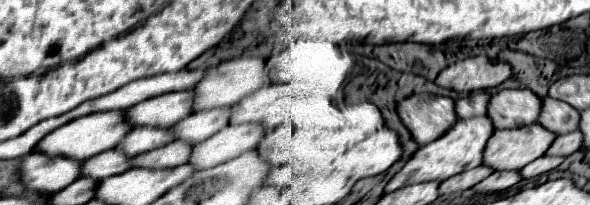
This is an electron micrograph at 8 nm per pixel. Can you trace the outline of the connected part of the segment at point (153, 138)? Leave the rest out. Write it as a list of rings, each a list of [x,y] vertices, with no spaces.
[[[133,128],[133,132],[129,136],[125,136],[125,140],[121,140],[121,144],[117,144],[117,148],[121,148],[121,152],[129,152],[129,156],[137,156],[137,154],[149,152],[153,148],[165,146],[169,142],[173,142],[173,134],[169,134],[169,130]]]

